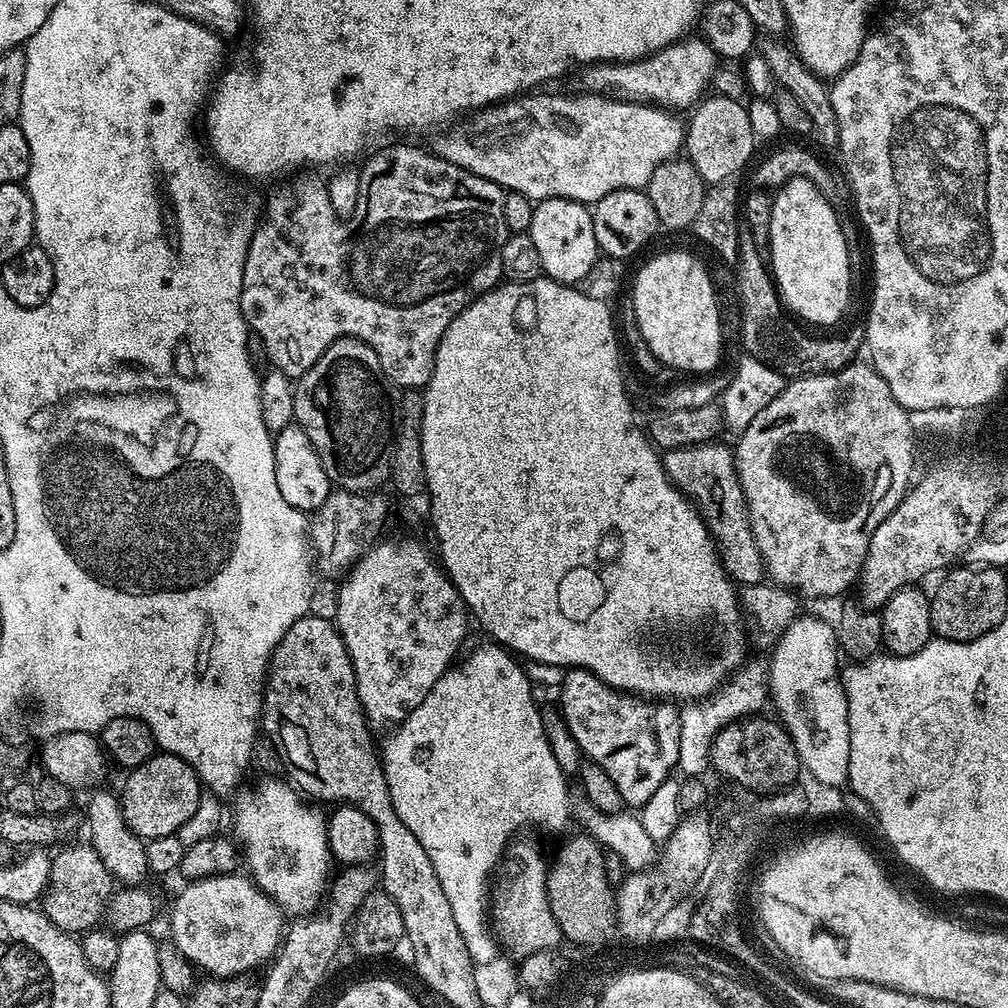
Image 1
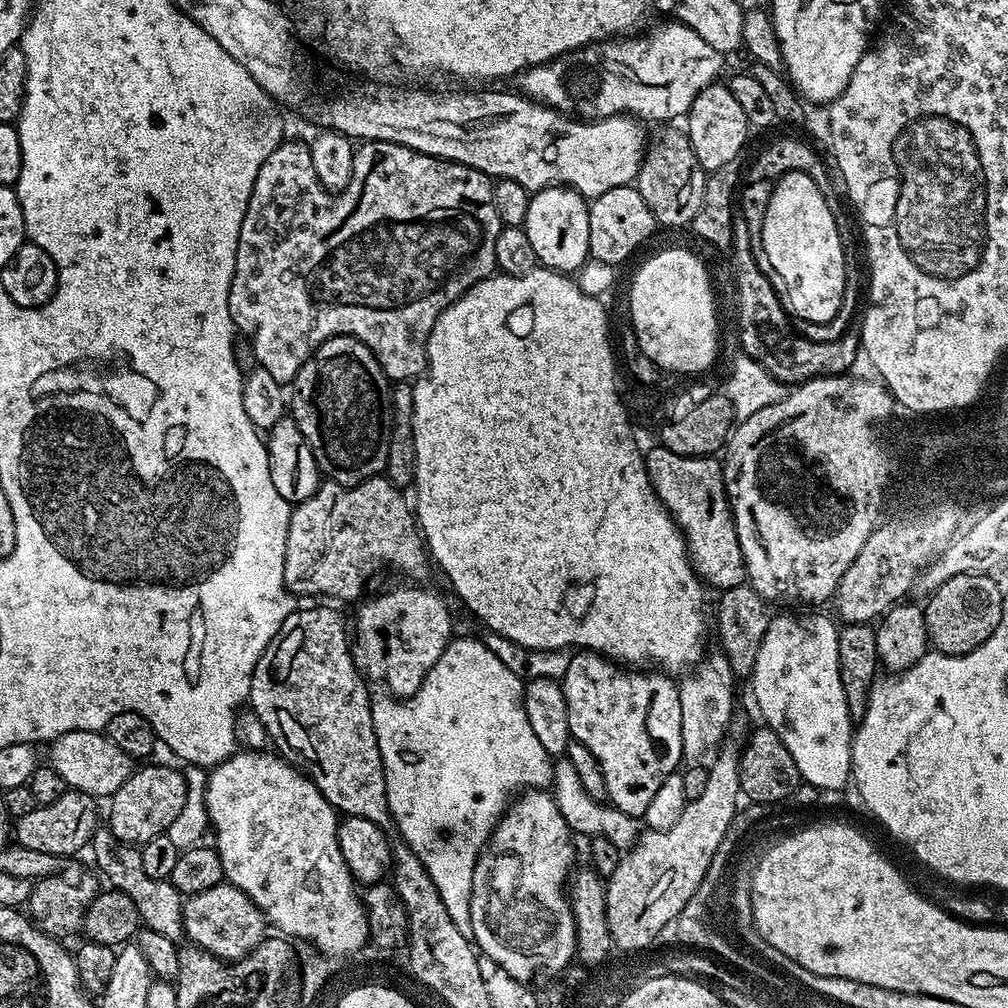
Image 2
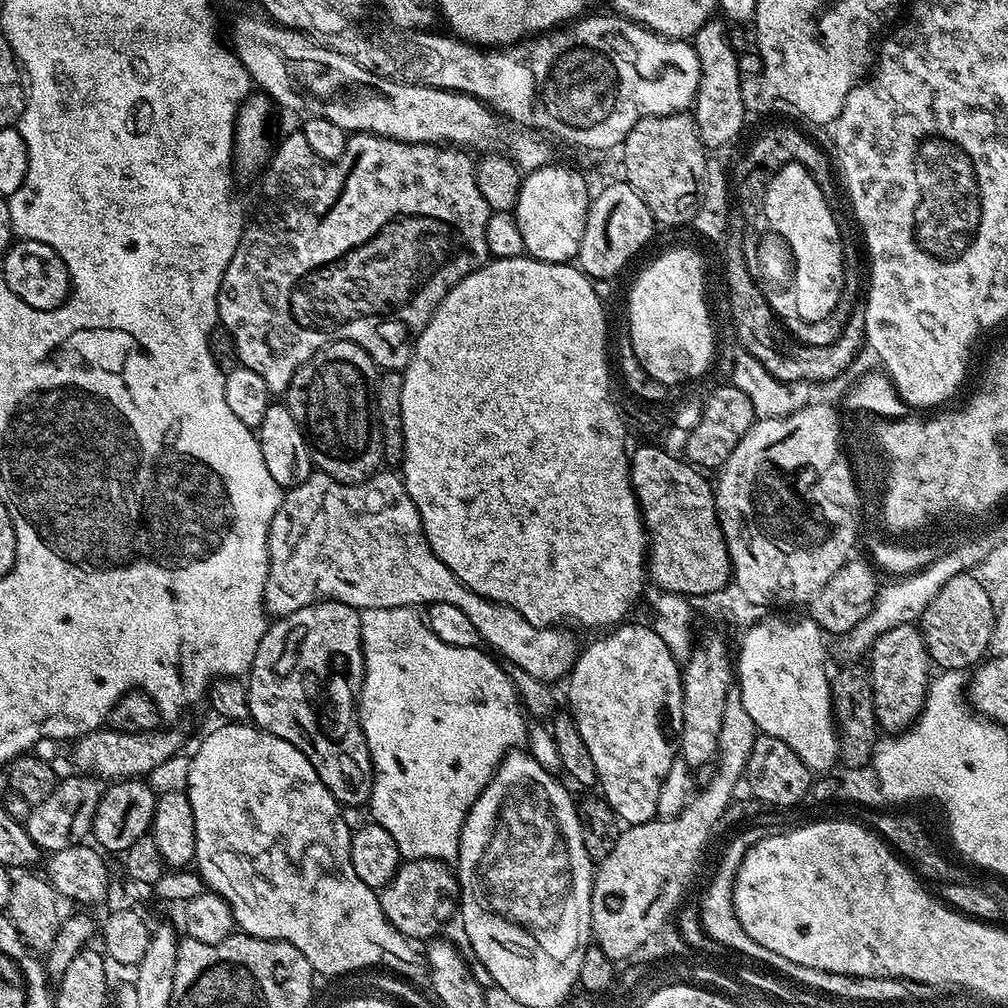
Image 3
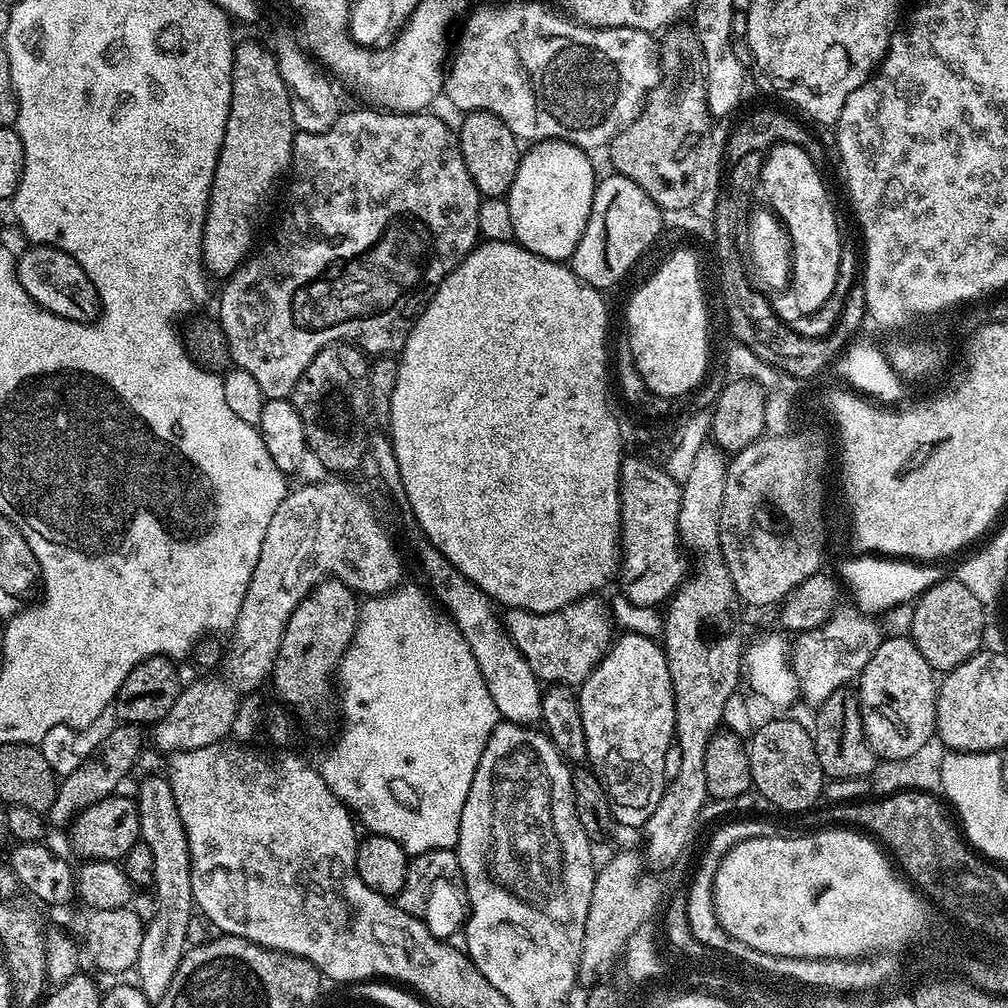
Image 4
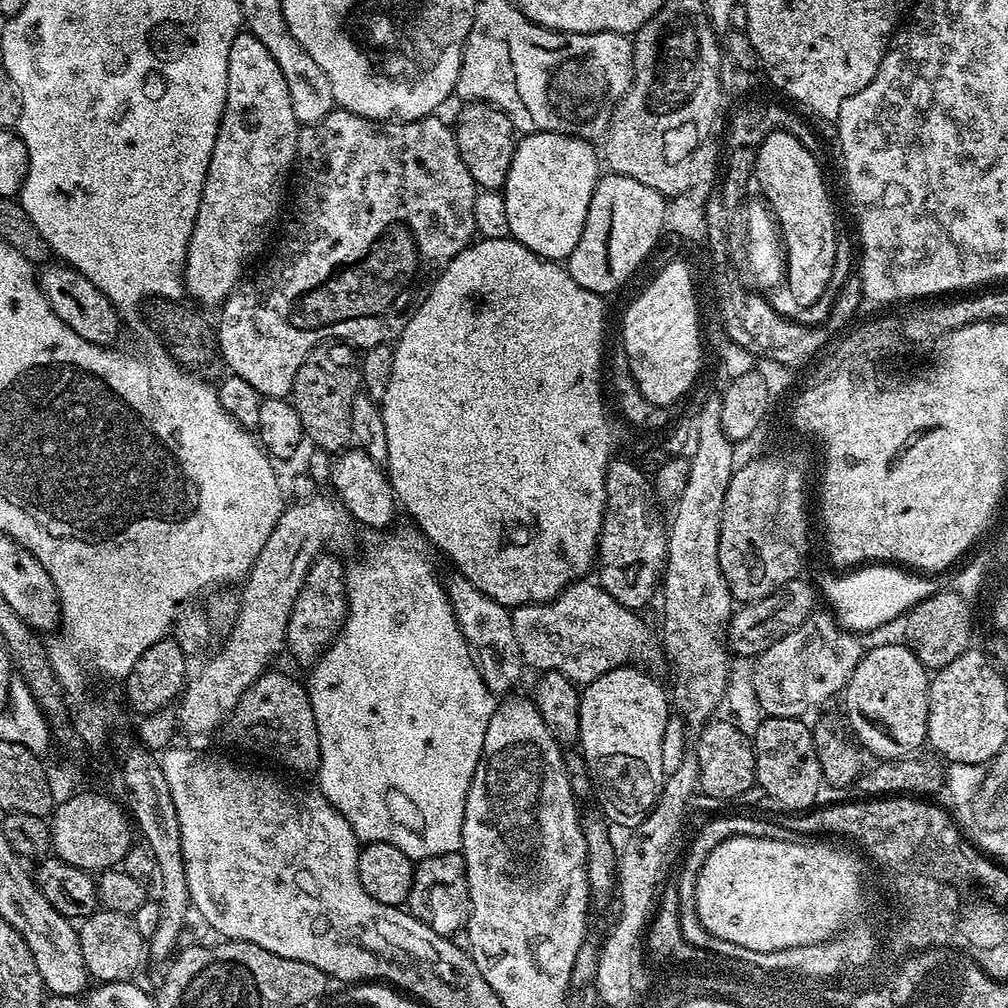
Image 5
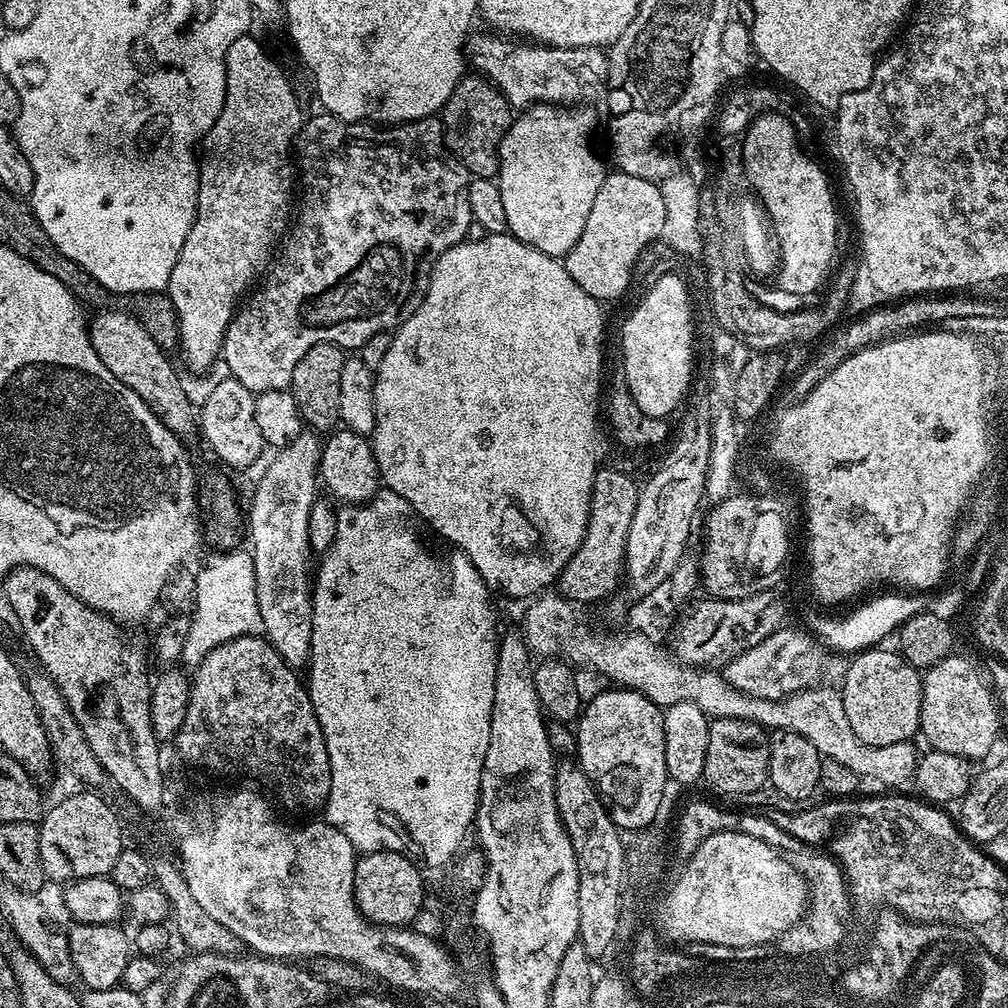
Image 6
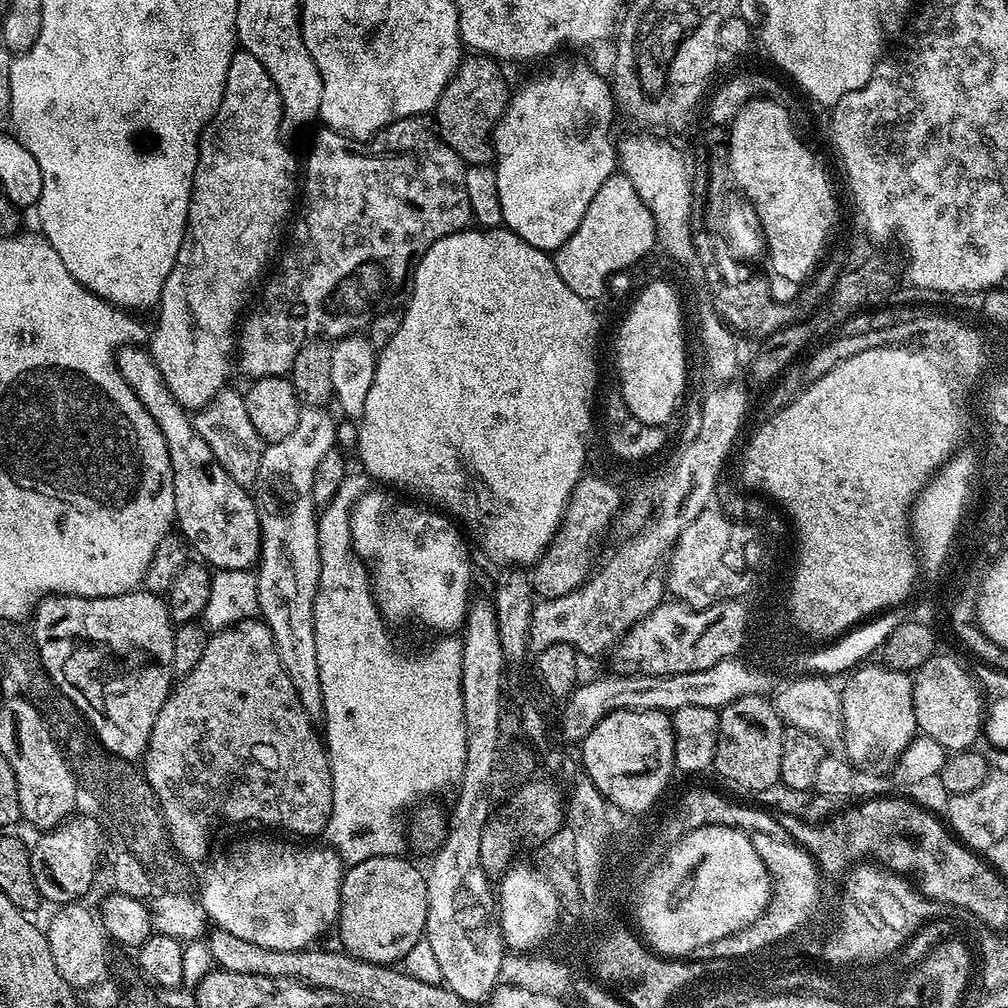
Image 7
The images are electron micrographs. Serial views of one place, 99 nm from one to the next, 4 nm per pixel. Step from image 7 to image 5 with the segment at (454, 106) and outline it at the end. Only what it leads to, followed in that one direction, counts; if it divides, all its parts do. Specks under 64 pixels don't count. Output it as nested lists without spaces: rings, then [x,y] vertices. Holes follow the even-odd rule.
[[[468,102],[456,116],[454,131],[458,142],[458,154],[462,162],[466,162],[466,170],[470,170],[470,178],[474,178],[477,189],[503,189],[506,178],[510,174],[510,166],[514,158],[514,150],[518,143],[518,133],[512,127],[510,118],[493,104]]]

